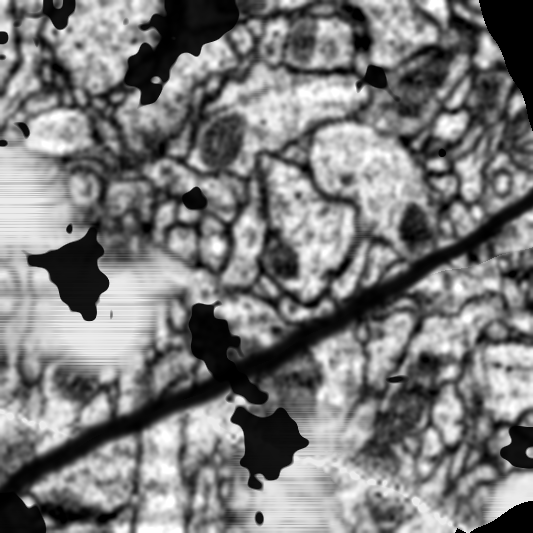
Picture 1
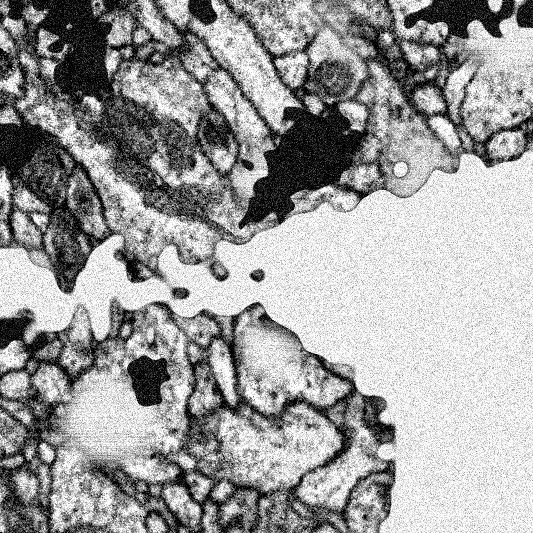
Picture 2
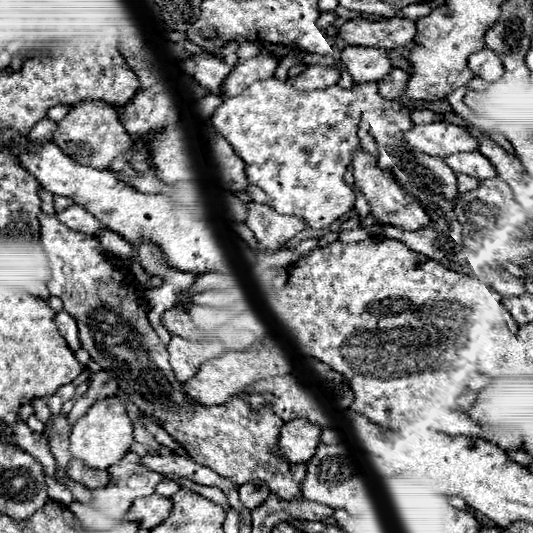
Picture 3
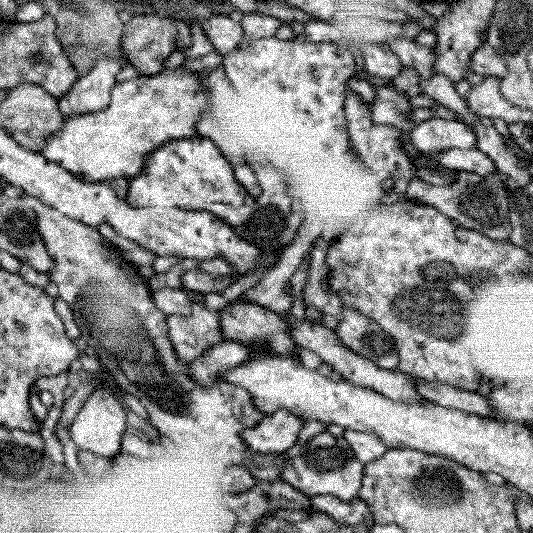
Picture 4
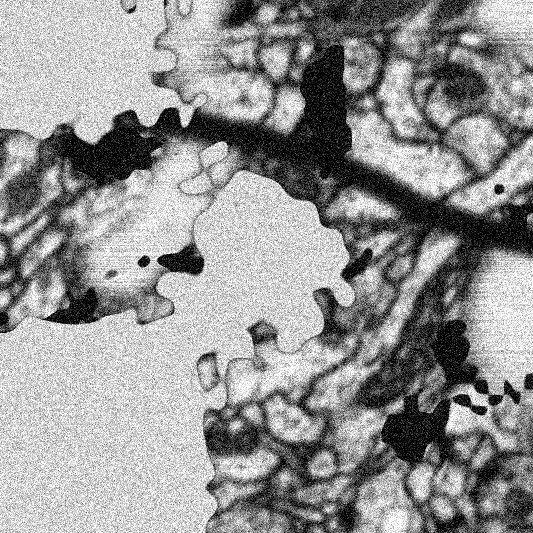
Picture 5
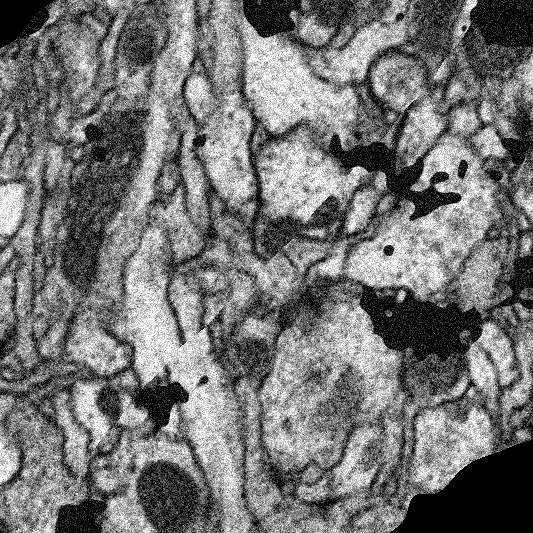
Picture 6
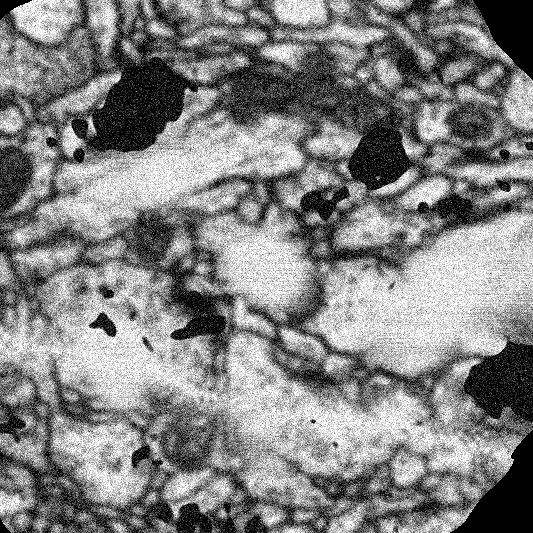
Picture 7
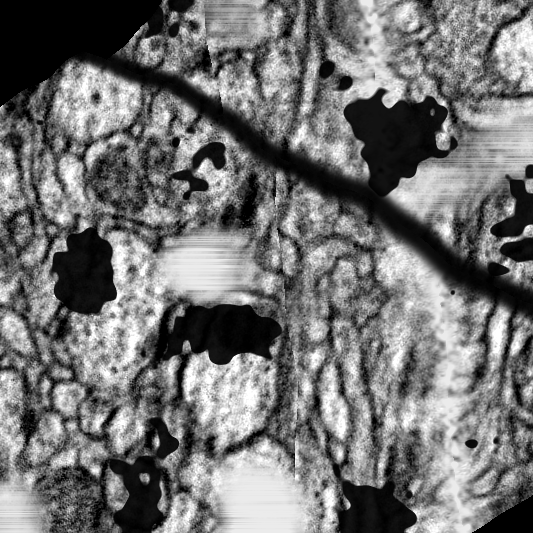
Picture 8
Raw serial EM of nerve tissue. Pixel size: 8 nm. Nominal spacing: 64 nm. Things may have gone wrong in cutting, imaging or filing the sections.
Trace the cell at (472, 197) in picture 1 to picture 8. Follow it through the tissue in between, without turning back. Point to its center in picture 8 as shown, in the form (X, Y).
(94, 412)

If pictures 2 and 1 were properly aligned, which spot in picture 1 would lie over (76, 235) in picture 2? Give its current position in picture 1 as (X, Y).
(394, 402)

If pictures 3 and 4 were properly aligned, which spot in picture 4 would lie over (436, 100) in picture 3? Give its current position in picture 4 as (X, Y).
(443, 97)

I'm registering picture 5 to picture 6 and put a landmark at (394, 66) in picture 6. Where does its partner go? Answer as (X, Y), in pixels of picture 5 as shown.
(369, 59)

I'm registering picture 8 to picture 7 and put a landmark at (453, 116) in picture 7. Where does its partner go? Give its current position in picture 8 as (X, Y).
(409, 455)

